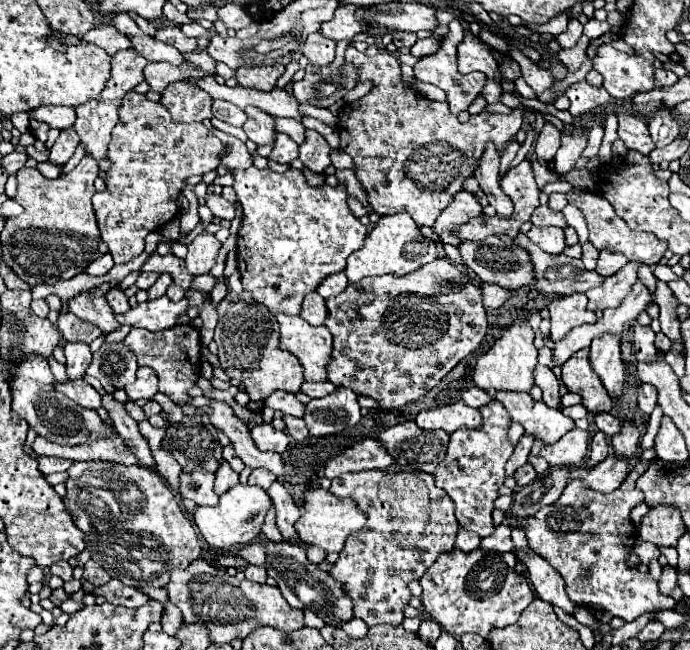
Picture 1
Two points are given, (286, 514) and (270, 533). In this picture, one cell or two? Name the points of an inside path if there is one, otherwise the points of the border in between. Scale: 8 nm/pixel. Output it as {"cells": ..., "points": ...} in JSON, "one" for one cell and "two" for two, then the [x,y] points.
{"cells":"two","points":[[273,508],[276,510],[277,528],[281,531],[281,534],[283,535],[283,538],[286,541]]}

